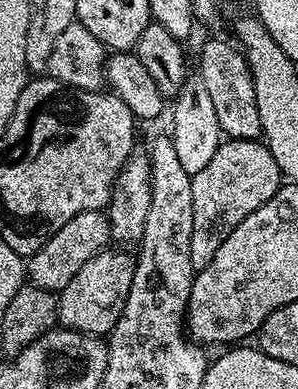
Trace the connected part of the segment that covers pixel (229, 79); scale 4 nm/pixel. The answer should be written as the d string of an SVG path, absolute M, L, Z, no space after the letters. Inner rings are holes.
M208 39L200 47L200 68L198 74L204 79L207 91L214 104L218 125L228 139L261 138L258 121L258 101L254 97L254 81L244 59L243 50L237 49L224 39Z

